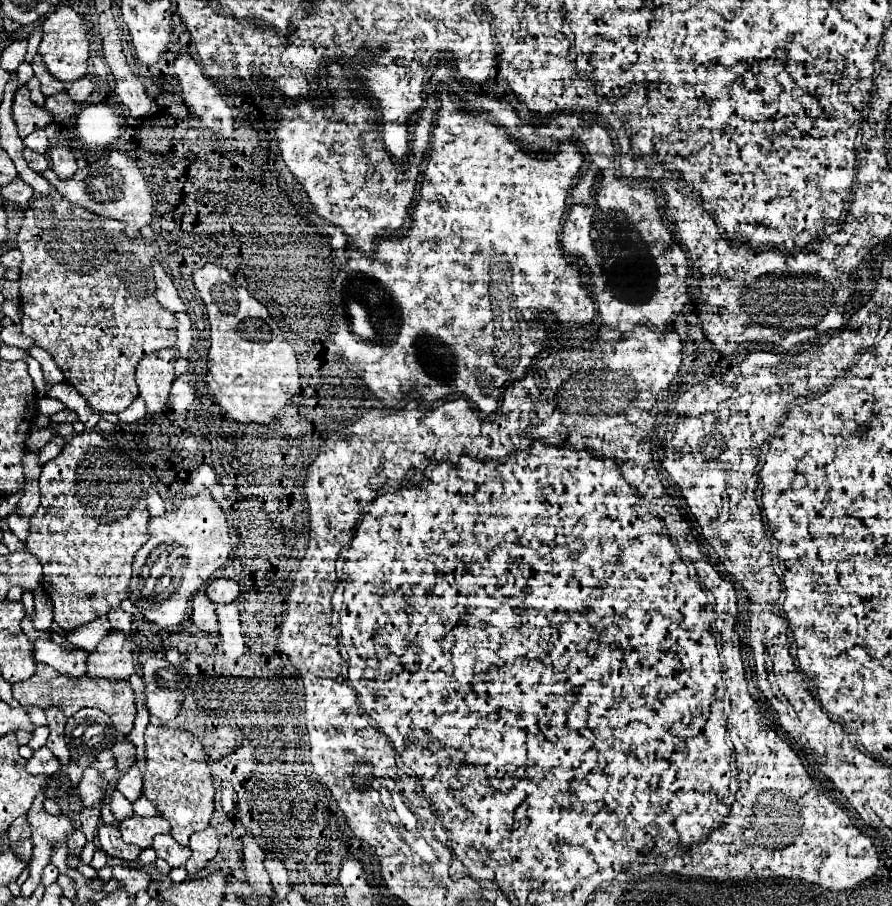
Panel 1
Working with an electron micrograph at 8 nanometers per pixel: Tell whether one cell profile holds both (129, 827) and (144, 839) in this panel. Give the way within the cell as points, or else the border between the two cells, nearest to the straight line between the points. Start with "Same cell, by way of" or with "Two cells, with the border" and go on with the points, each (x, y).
Same cell, by way of (138, 827)

